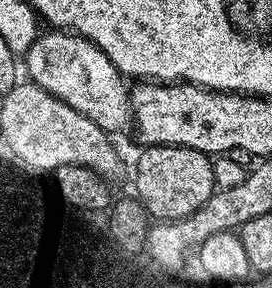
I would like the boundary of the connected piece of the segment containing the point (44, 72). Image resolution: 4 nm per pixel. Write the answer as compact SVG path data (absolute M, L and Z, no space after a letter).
M43 31L25 54L25 61L31 83L87 116L107 134L116 135L132 124L128 86L123 86L119 68L93 42L70 31Z

